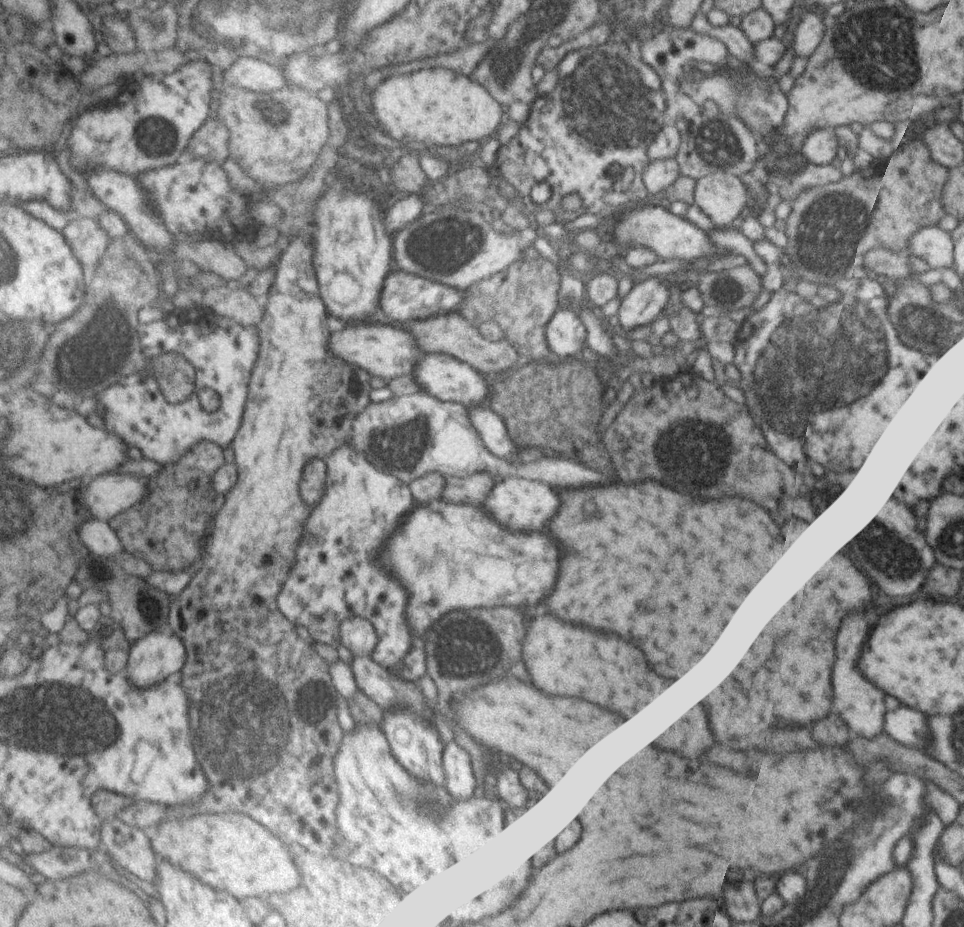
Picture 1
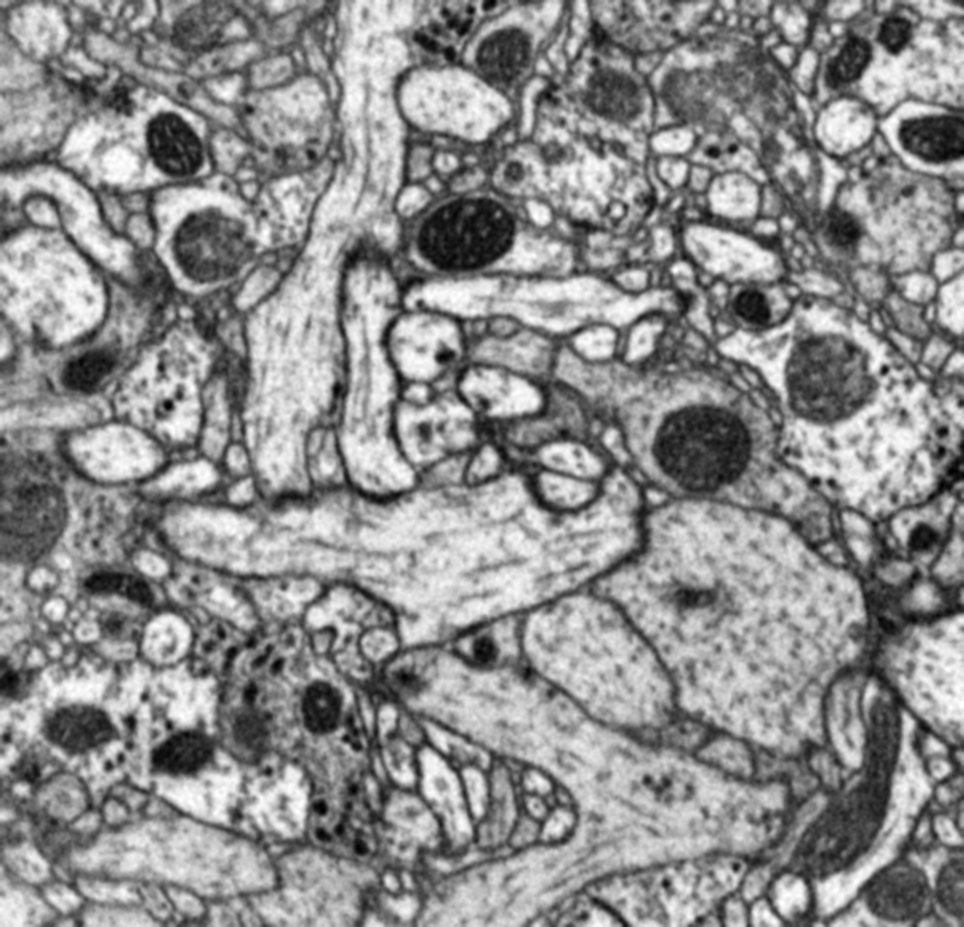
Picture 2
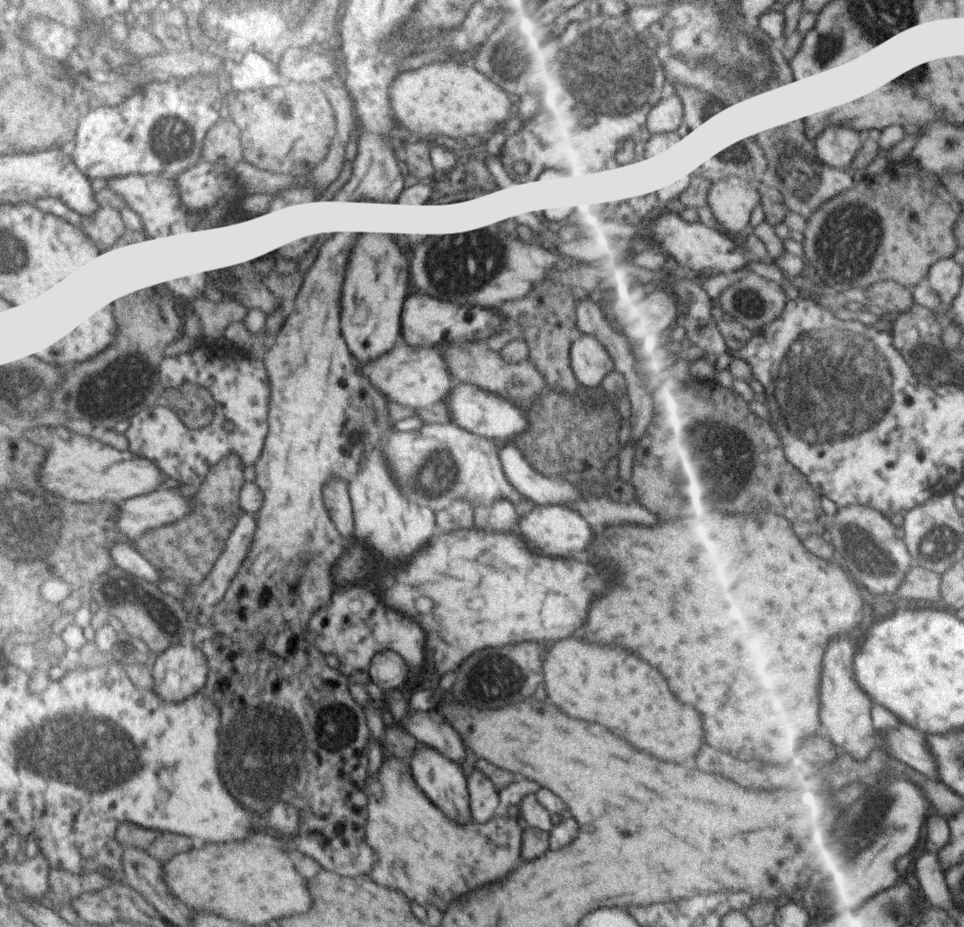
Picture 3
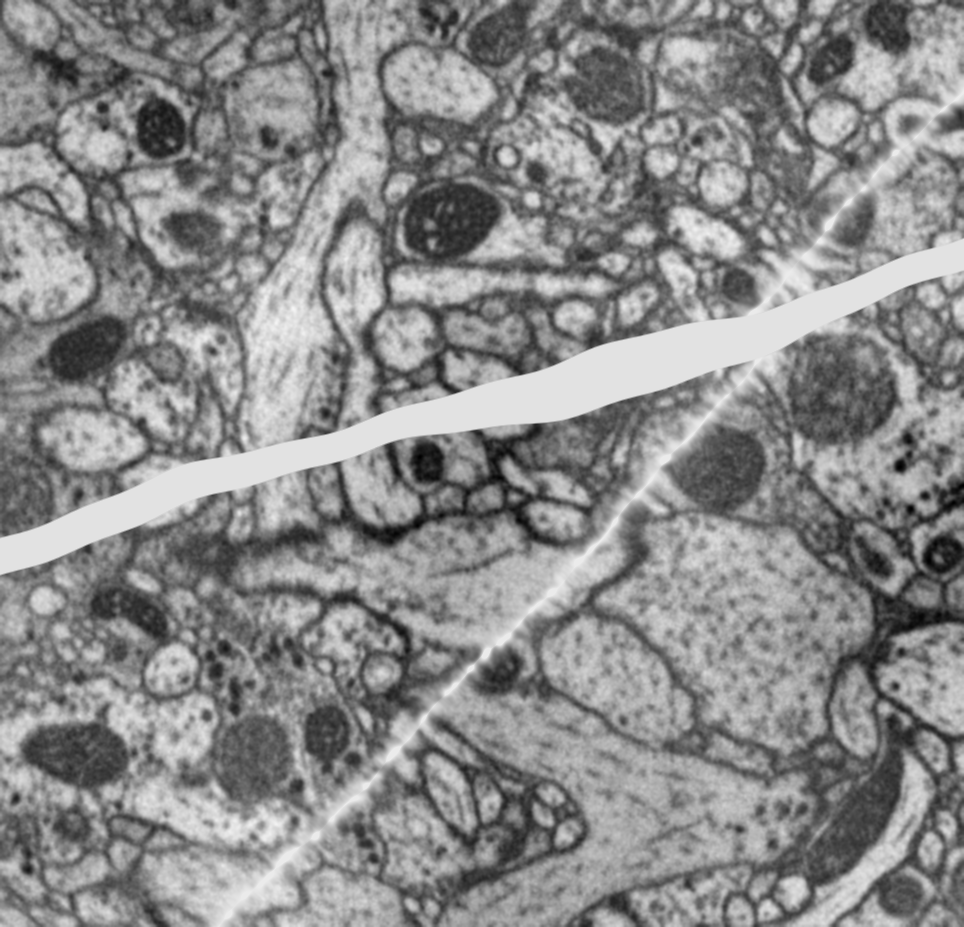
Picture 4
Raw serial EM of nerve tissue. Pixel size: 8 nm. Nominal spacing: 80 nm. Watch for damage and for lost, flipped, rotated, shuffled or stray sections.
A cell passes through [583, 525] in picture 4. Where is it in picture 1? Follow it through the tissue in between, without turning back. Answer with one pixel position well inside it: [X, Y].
[526, 505]

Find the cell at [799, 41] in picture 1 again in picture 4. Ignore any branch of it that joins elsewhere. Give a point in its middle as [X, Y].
[821, 2]

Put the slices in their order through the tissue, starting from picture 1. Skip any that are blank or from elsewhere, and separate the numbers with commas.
1, 3, 4, 2

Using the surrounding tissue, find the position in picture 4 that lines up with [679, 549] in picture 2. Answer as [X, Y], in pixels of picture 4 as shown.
[690, 564]

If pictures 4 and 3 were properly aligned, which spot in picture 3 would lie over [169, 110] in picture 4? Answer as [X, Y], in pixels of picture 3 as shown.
[182, 124]

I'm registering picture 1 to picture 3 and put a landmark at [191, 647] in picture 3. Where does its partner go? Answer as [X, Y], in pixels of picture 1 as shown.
[166, 626]

